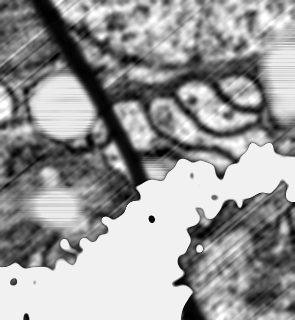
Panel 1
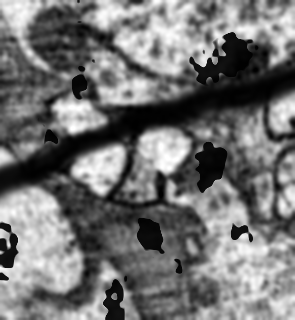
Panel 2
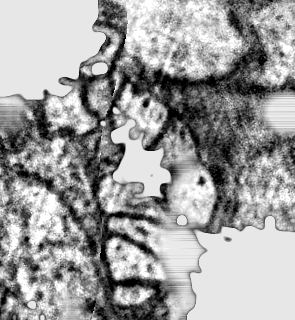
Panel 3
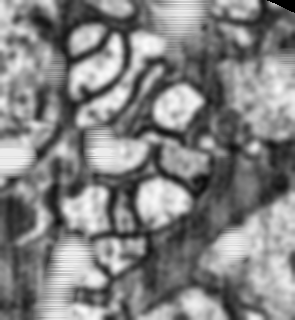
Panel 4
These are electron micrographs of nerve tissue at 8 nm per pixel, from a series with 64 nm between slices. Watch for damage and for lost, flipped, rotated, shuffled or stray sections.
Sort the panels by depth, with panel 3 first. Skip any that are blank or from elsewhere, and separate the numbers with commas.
3, 2, 4, 1

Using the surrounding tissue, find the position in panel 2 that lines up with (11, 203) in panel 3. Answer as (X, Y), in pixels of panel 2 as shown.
(136, 25)

